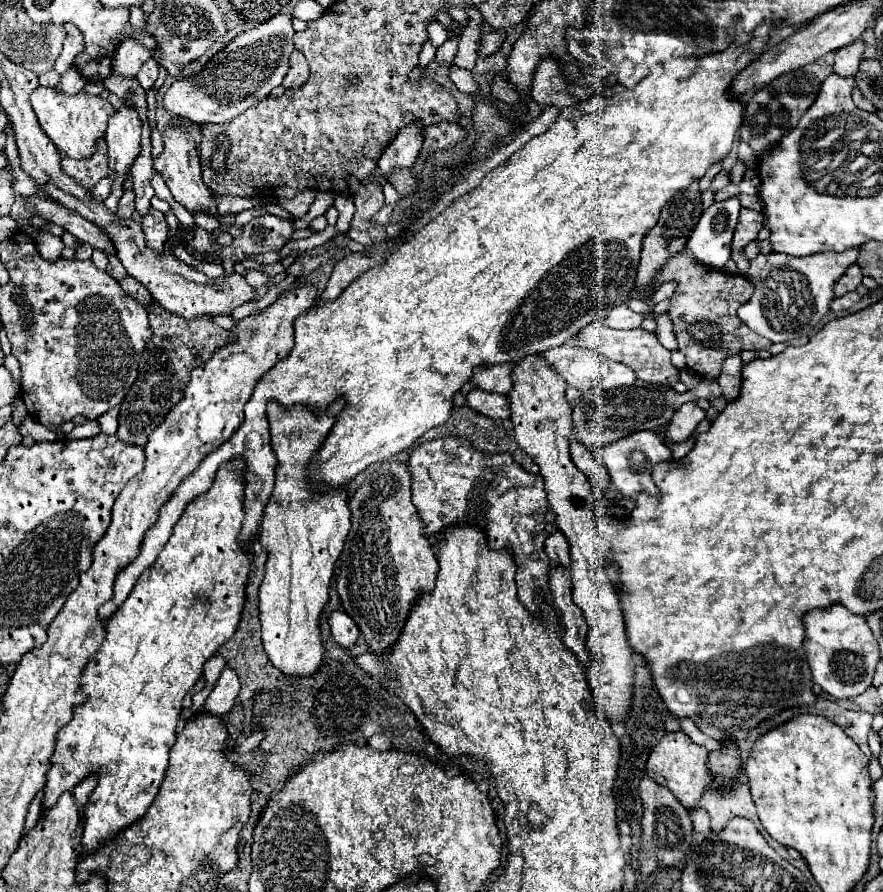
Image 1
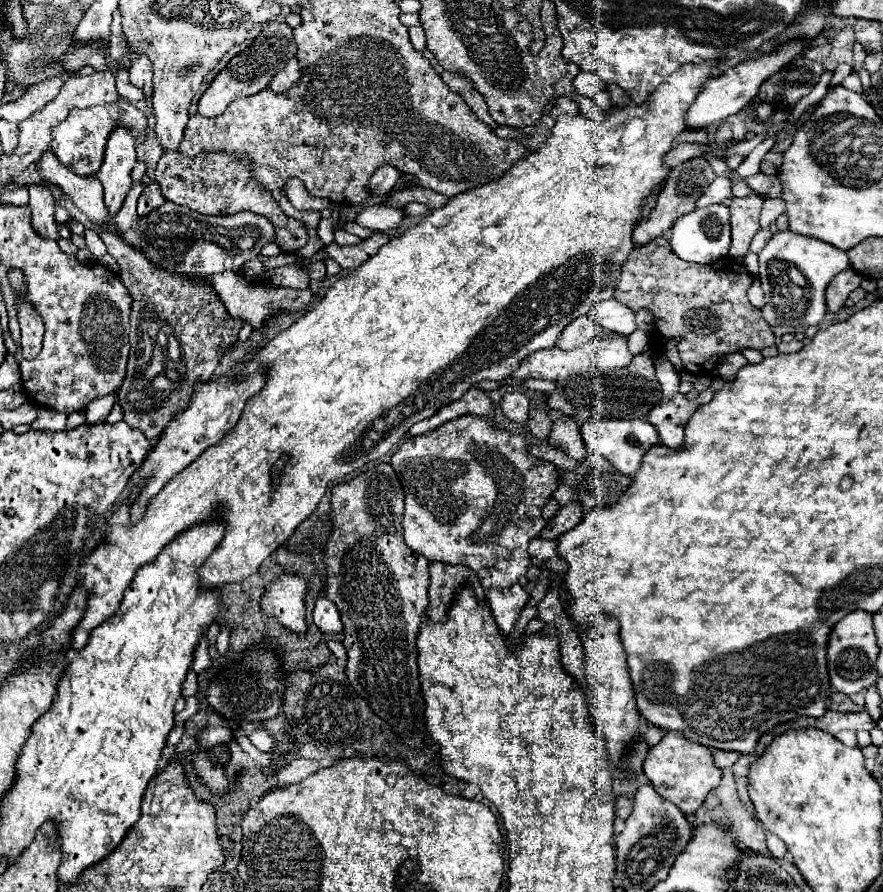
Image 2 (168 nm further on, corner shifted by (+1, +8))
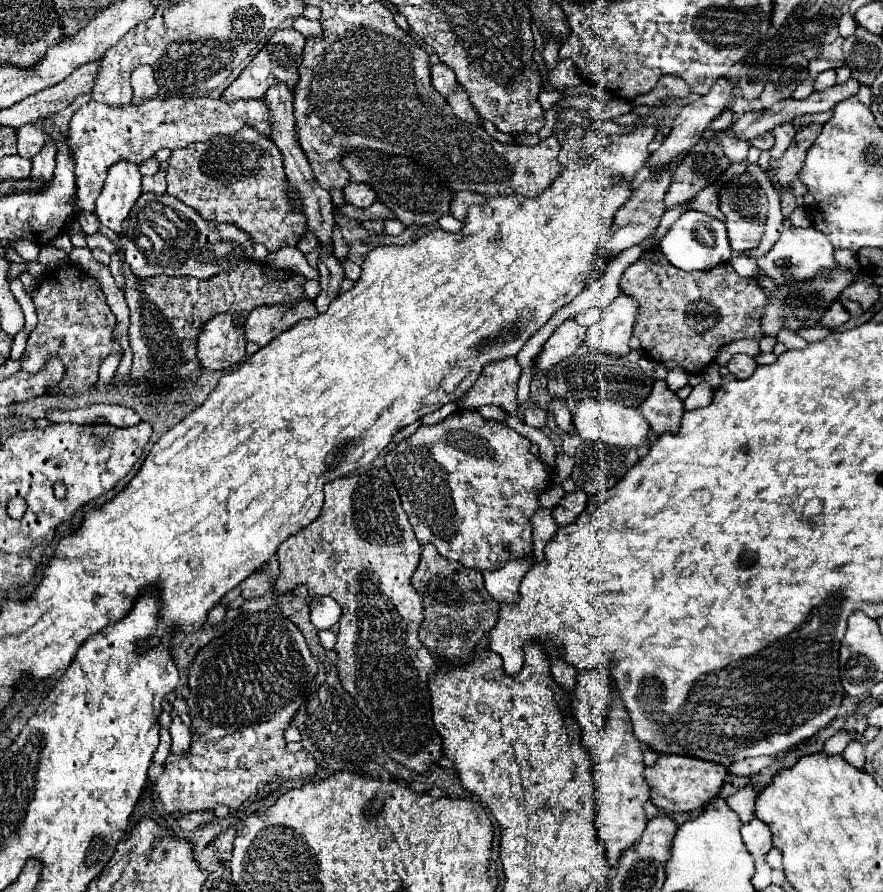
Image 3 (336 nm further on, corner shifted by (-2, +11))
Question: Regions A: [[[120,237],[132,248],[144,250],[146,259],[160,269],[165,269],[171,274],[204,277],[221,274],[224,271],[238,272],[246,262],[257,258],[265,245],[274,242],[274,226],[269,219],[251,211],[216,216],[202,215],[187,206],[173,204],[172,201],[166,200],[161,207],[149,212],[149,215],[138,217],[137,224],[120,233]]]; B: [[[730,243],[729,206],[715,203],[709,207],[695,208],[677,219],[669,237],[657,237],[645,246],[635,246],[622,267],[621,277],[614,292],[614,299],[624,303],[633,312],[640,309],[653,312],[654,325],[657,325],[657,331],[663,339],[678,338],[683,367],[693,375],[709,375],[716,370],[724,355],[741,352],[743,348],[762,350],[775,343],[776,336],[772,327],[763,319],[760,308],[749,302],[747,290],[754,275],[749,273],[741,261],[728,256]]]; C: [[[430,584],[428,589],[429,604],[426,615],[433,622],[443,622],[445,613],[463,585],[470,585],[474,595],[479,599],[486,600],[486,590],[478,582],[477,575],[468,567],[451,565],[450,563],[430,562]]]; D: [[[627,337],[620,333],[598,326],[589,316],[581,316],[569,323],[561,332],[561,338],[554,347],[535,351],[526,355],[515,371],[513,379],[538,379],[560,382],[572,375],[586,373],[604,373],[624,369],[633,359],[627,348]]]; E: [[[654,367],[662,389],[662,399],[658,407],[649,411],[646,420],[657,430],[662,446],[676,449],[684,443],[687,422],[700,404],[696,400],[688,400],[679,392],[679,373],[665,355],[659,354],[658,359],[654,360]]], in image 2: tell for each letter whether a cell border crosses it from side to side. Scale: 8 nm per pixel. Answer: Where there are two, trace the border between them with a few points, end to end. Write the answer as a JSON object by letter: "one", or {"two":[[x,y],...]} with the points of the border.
{"A":"one","B":{"two":[[669,237],[668,243],[672,252],[678,258],[685,261],[708,264],[728,256]]},"C":"one","D":{"two":[[620,335],[595,336],[574,348],[562,349],[556,346]]},"E":"one"}

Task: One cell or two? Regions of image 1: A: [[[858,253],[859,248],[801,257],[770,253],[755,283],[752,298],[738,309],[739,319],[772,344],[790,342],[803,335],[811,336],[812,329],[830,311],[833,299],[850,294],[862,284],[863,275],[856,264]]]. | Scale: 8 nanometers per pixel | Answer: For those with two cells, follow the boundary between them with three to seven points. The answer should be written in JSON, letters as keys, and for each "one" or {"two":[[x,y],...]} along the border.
{"A":{"two":[[855,264],[852,264],[835,282],[833,286],[833,295],[835,297]]}}

